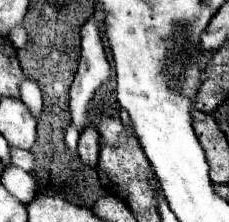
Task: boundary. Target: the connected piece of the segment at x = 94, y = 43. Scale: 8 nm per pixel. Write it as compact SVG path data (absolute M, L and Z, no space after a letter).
M90 18L86 24L82 24L80 36L82 36L82 58L70 88L70 116L78 132L90 126L92 120L88 114L88 104L92 102L94 92L110 76L110 62L102 46L100 24L96 22L96 18Z

